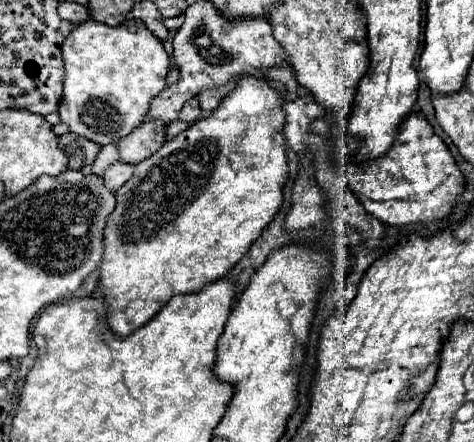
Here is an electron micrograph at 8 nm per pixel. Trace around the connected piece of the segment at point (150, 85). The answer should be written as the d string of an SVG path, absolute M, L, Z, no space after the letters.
M86 20L78 24L62 44L64 52L64 96L60 100L60 122L70 128L70 132L84 136L96 144L112 144L130 134L140 122L144 122L150 100L166 88L166 76L170 70L170 56L164 50L160 38L156 38L142 22L128 20L120 26L106 26L96 20Z

